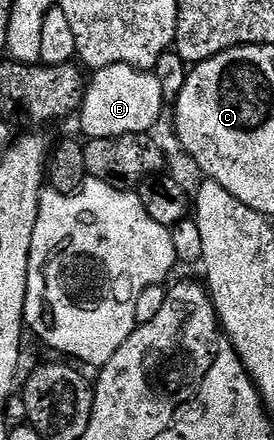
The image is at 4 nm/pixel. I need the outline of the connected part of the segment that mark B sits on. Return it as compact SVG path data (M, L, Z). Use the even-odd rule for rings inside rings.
M111 65L95 70L87 82L78 119L85 138L117 137L135 133L151 134L164 109L164 85L155 72L129 65Z

